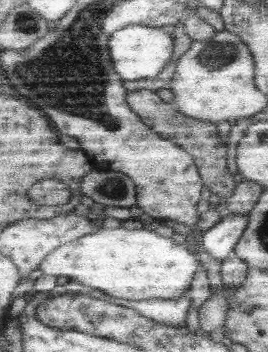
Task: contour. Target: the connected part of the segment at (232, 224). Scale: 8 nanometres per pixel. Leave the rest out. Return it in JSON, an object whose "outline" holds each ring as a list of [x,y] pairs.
{"outline":[[[231,213],[220,224],[205,231],[202,236],[203,247],[215,258],[229,259],[236,254],[238,243],[248,230],[250,216],[246,213]]]}

